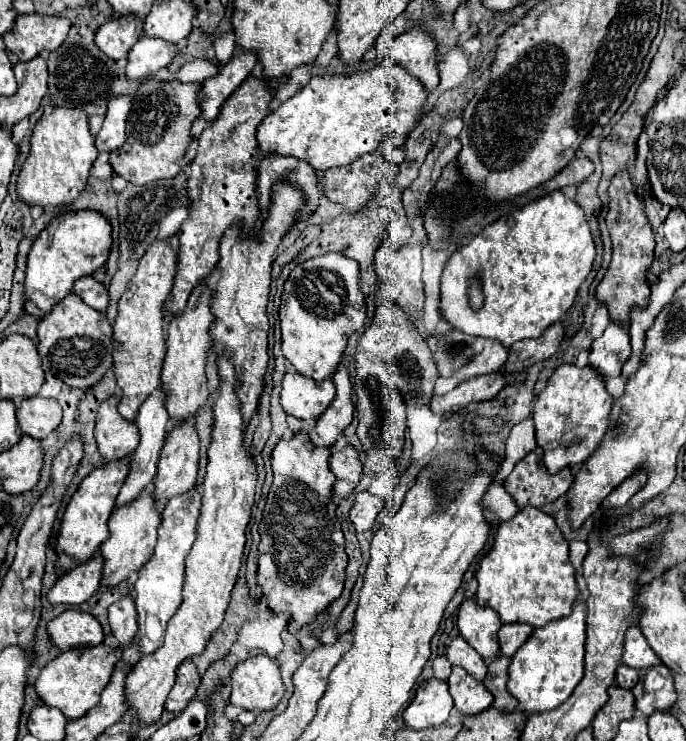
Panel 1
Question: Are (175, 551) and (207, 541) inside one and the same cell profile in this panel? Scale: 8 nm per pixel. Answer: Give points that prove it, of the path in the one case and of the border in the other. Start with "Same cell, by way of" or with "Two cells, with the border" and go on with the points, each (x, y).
Two cells, with the border (183, 590), (186, 556), (190, 553), (191, 547), (197, 538), (199, 511), (202, 509), (202, 502)

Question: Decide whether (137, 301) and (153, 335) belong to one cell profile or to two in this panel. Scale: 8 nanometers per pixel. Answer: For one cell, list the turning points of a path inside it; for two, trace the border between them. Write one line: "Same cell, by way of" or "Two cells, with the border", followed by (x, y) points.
Same cell, by way of (147, 301)

